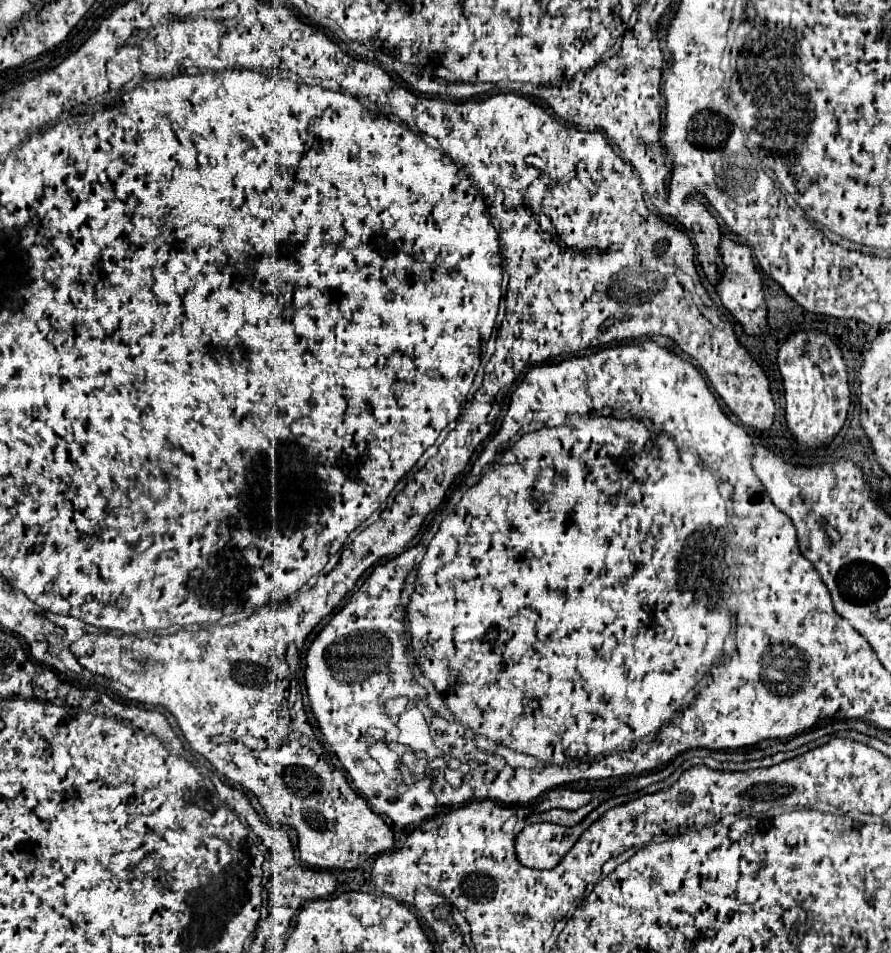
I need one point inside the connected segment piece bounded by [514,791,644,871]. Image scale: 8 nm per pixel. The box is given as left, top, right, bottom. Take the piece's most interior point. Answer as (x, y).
(541, 846)

